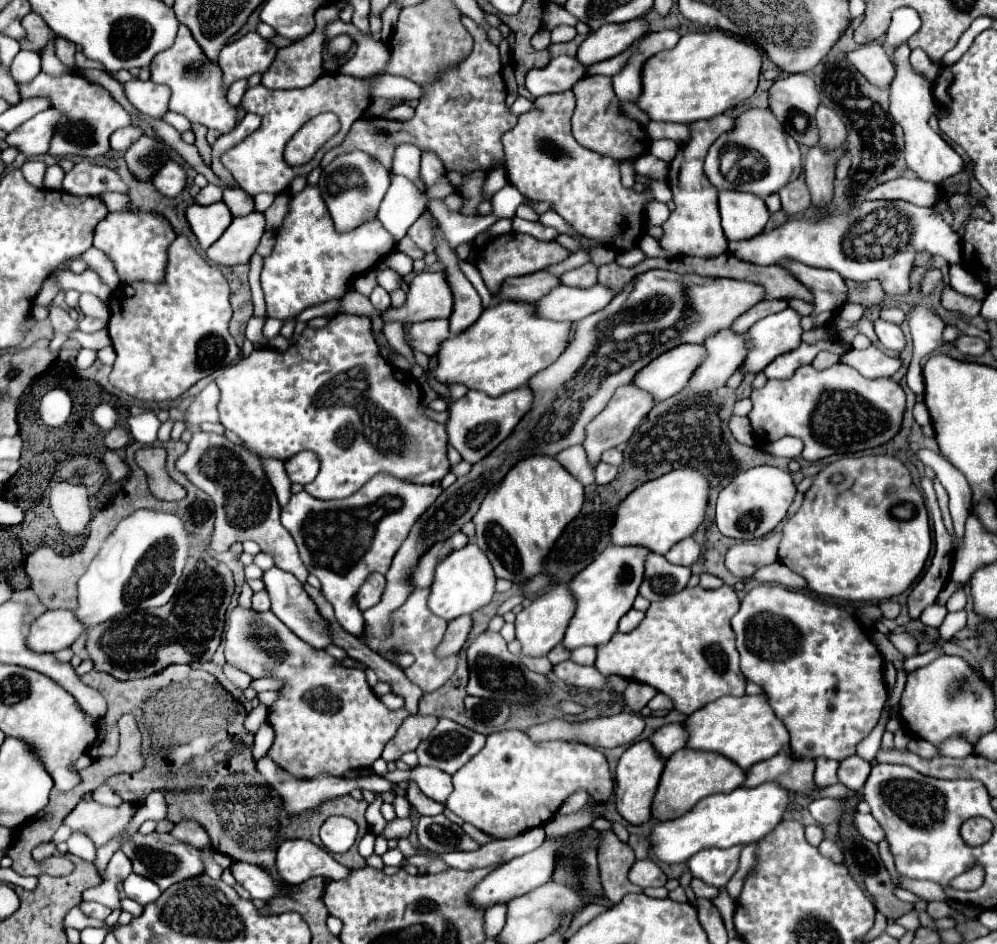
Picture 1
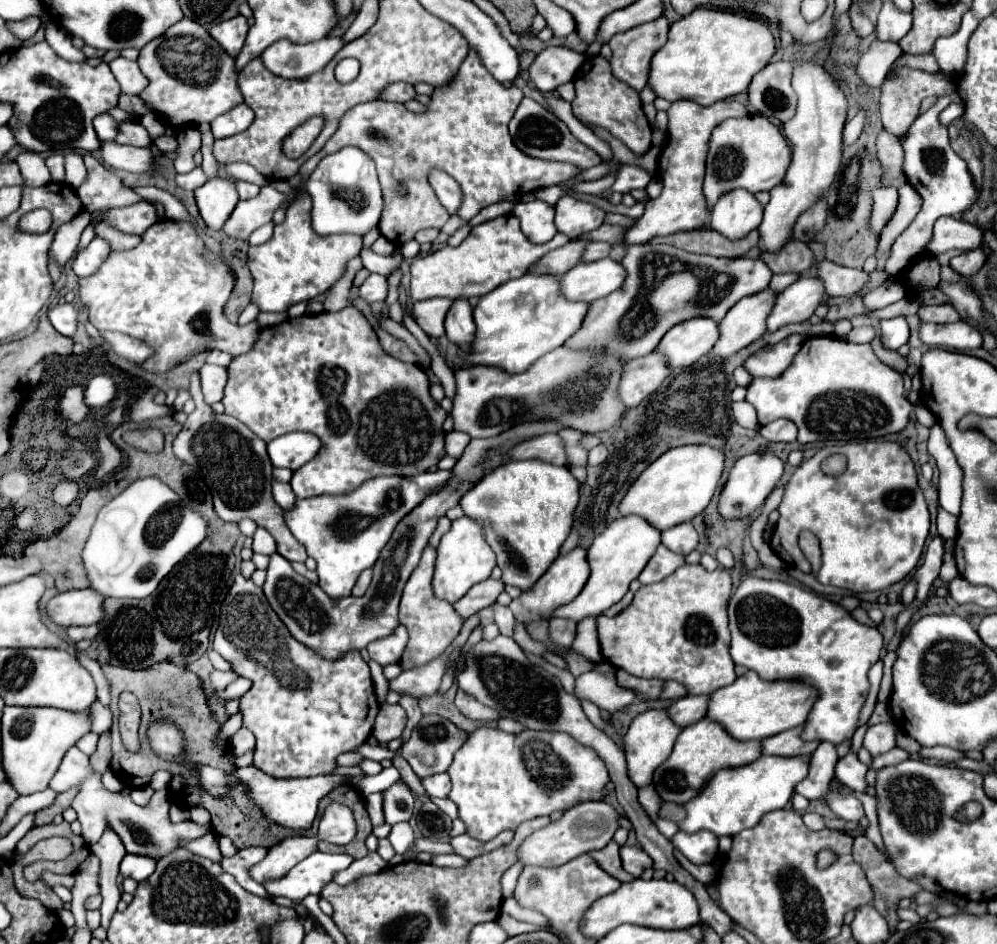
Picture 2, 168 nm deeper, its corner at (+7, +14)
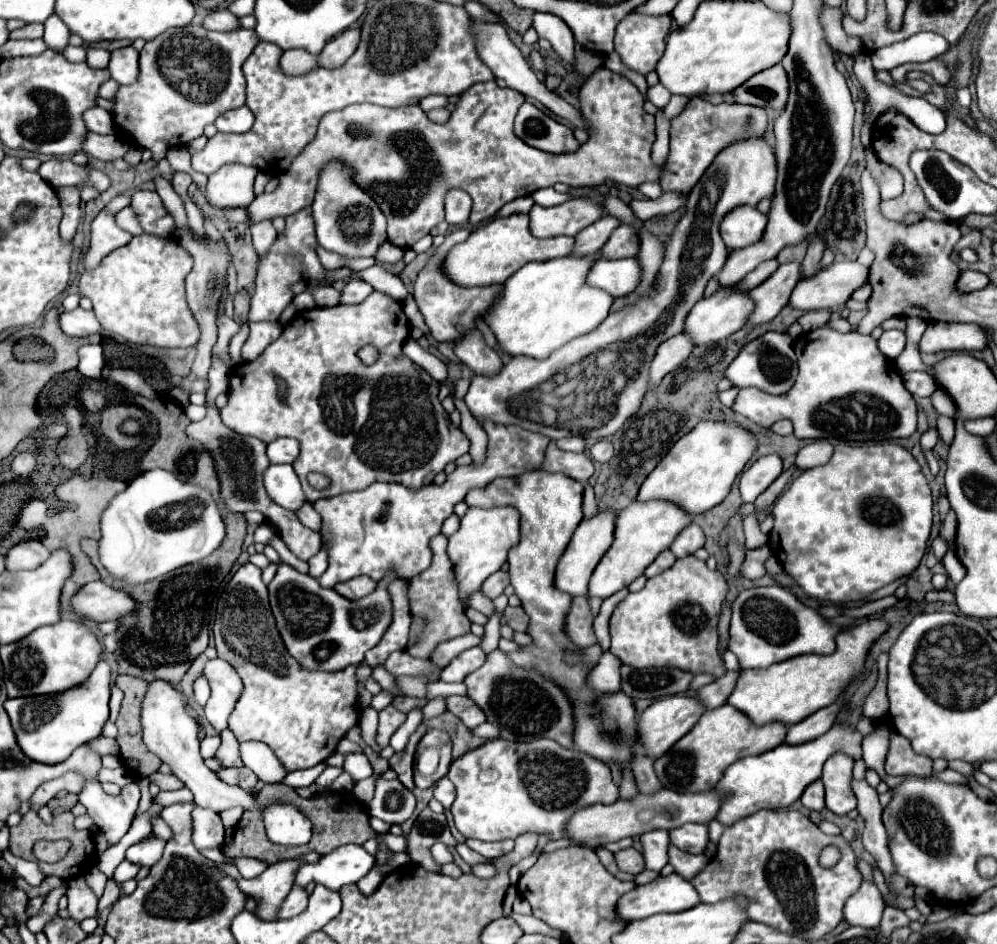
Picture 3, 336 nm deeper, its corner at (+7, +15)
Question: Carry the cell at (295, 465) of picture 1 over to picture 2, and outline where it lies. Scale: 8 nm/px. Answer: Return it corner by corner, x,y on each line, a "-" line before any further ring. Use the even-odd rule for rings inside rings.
287,433
267,445
273,467
287,467
291,471
309,463
319,449
321,441
313,433

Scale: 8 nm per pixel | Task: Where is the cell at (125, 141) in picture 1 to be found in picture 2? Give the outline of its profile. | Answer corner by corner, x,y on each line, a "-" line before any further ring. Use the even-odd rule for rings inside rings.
101,113
93,119
93,125
95,125
95,131
99,135
101,141
113,141
119,133
119,123
109,115
109,113

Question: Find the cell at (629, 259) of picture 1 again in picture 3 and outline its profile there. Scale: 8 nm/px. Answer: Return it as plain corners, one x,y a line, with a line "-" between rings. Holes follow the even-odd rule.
691,98
685,110
671,120
671,152
667,158
665,174
661,178
661,188
689,194
693,184
703,176
715,156
733,142
761,138
767,130
767,112
759,106
745,106
735,102
709,104
701,98

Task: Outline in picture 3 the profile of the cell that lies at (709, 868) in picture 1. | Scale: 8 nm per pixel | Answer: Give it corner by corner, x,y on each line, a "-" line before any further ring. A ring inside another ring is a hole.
685,824
683,828
675,828
669,834
671,834
671,844
689,854
703,854
709,842
705,824

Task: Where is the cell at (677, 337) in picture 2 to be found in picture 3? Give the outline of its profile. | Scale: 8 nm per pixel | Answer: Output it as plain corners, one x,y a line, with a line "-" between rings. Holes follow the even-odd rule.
735,286
721,288
715,294
711,294
709,298
703,298
701,302
693,306
693,310
689,312
685,320
685,332
687,336
691,336
693,344
707,344
707,342
723,340
747,324
747,318
753,312
753,308
755,308
755,302
751,300
749,290
739,290

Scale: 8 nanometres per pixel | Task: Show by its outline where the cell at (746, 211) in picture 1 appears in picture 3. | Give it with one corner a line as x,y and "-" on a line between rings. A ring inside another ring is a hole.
741,206
735,208
735,212
731,212
729,216
725,216
725,222
721,222
721,238
727,244
727,248
747,248
761,240
765,226
765,214
761,214
757,208

